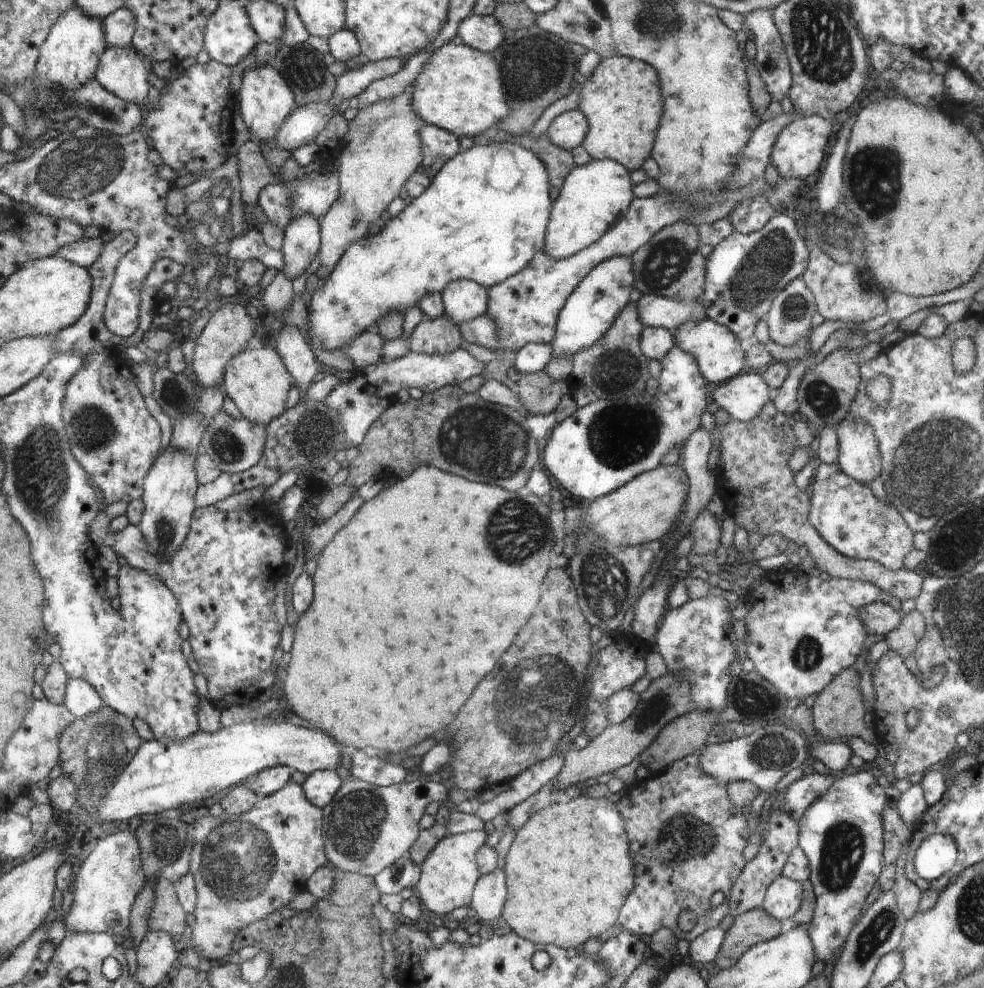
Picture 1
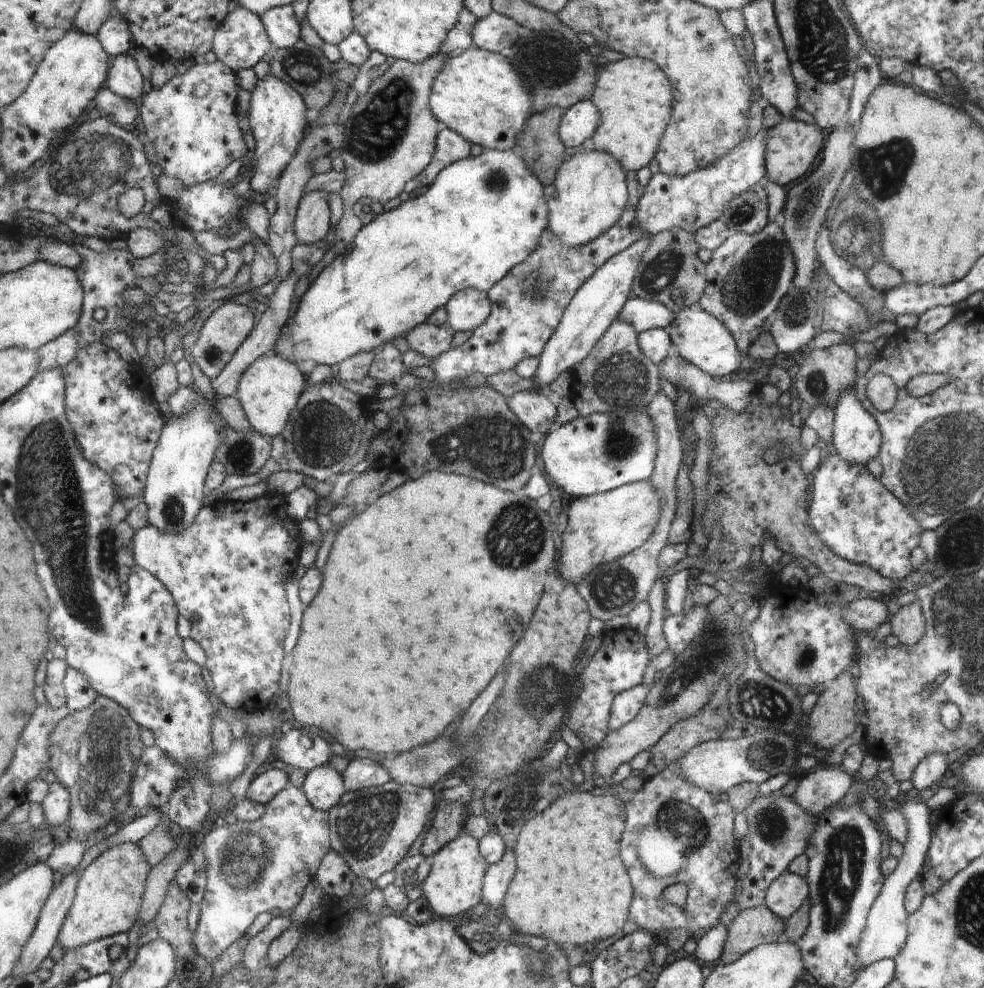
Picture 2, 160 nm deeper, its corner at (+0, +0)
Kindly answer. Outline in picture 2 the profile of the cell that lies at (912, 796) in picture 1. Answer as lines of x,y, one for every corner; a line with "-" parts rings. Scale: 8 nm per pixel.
919,799
905,802
900,810
908,825
908,837
903,844
902,856
897,859
897,867
886,877
885,886
880,896
877,896
869,911
869,920
866,923
864,939
861,940
857,953
861,966
868,967
874,961
893,959
902,950
907,939
907,912
904,906
905,892
908,885
916,878
921,877
927,858
927,850
931,843
929,812
925,802

